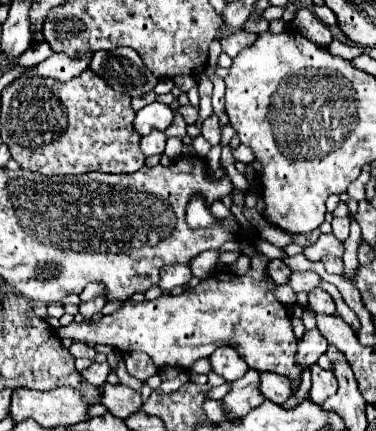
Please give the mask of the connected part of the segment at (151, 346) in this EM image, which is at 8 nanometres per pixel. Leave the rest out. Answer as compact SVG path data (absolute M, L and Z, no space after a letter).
M255 255L251 259L251 271L243 277L237 277L233 273L217 273L211 275L207 279L203 279L197 287L193 287L187 293L181 295L171 295L171 293L163 293L159 299L153 301L125 301L125 305L115 311L113 315L105 315L101 317L97 323L89 323L89 321L81 321L81 323L71 323L67 327L59 327L57 335L59 339L71 339L71 341L79 341L95 345L95 343L105 343L111 345L119 351L141 351L147 353L157 369L165 369L165 367L179 367L179 369L191 369L191 365L201 359L201 357L209 357L217 347L221 345L231 345L251 369L257 371L271 371L277 375L285 375L291 381L299 383L301 381L301 369L295 363L295 353L297 353L297 339L293 335L293 327L289 321L289 311L285 311L285 307L273 297L271 289L273 289L273 281L267 279L265 267L267 261L263 255Z

